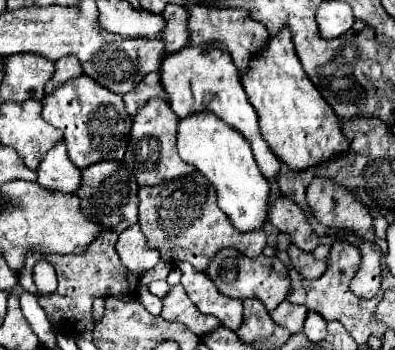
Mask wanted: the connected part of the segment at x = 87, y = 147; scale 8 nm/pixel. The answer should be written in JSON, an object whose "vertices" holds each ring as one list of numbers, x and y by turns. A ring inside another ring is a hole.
{"vertices":[[91,77,71,79,47,95,43,99,43,119,65,133,63,141,75,167,85,169,99,161,123,161,131,133,131,117,125,111,123,95,99,87]]}

